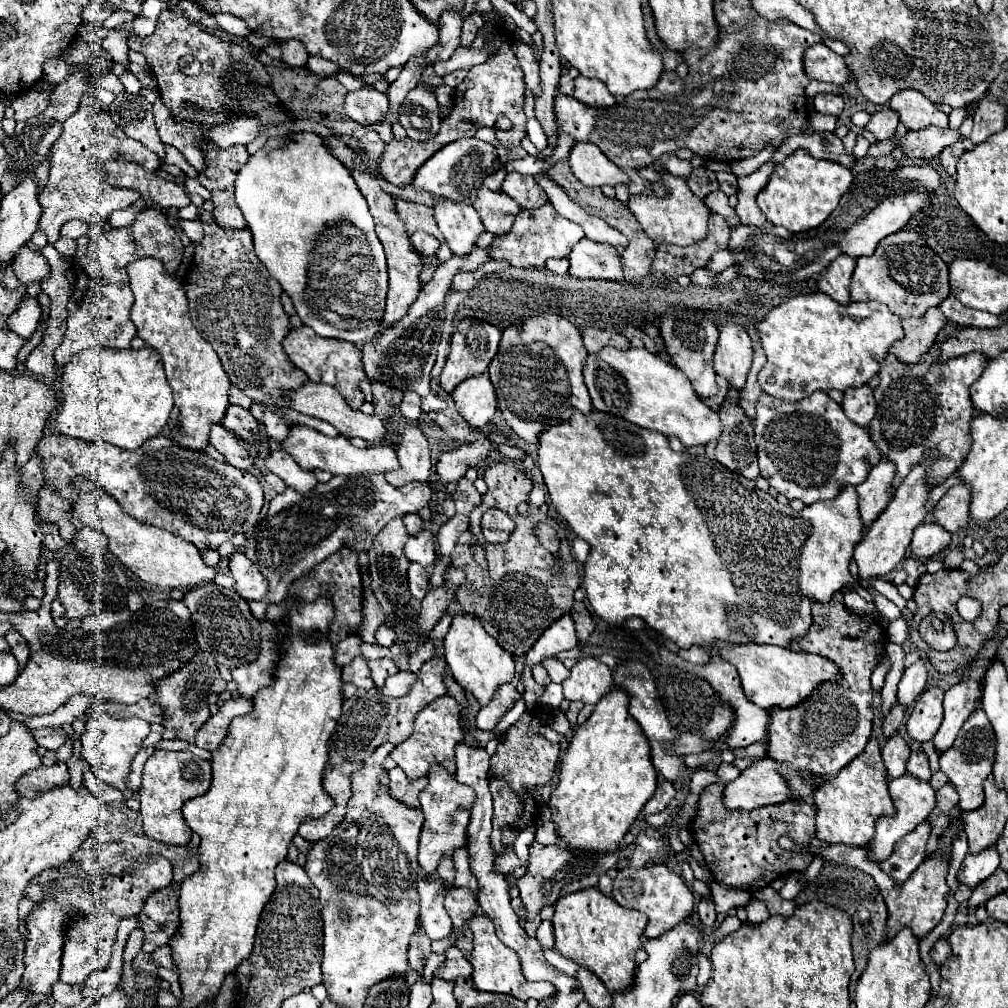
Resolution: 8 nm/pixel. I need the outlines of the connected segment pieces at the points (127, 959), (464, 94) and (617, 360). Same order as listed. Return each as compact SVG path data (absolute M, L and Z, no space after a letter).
M132 931L126 943L123 959L125 963L130 963L137 956L142 948L144 934L142 931Z
M496 28L493 32L488 34L485 39L485 43L491 42L492 37L495 40L502 40L502 46L498 54L494 54L488 62L480 64L480 66L474 66L470 70L470 74L456 86L456 92L454 92L454 110L452 110L452 118L454 122L460 122L460 120L468 120L468 118L474 118L478 126L488 126L488 128L494 128L494 120L496 116L508 116L512 120L512 128L510 130L496 130L496 138L498 142L504 146L504 148L510 148L514 146L514 142L518 142L518 138L514 138L514 126L518 126L518 122L522 122L524 116L524 110L522 110L522 104L524 104L524 72L518 64L518 58L514 56L511 48L511 38L503 33L500 28Z
M606 346L598 354L590 354L584 368L584 382L596 410L660 434L674 434L686 448L708 444L722 434L720 416L696 396L686 374L646 348L616 350Z

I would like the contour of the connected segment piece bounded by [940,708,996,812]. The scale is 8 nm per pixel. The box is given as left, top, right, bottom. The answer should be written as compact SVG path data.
M978 708L964 722L962 730L958 732L958 738L954 740L954 746L950 746L950 750L946 750L944 754L940 754L940 770L948 776L950 784L956 788L956 792L960 796L958 808L962 812L970 812L974 808L980 808L982 802L984 802L982 782L992 772L992 764L994 764L994 742L996 742L996 738L994 738L992 726L990 726L984 710Z

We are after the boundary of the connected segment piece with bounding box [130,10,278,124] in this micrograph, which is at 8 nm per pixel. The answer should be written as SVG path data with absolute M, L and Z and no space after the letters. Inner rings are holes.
M162 10L154 34L146 38L130 38L130 48L146 56L158 80L158 92L178 120L186 118L202 124L224 124L238 118L238 114L258 112L278 104L278 98L268 84L270 76L266 74L264 64L252 56L256 48L248 40L242 38L234 42L216 38L182 14ZM186 100L194 102L202 112L196 114L188 110L184 106Z

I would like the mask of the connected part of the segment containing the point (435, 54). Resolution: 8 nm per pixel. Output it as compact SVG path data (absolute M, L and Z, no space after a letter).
M444 12L442 14L438 44L434 48L430 48L426 54L428 66L432 66L434 62L448 60L454 54L454 50L460 46L460 28L462 28L460 12Z

